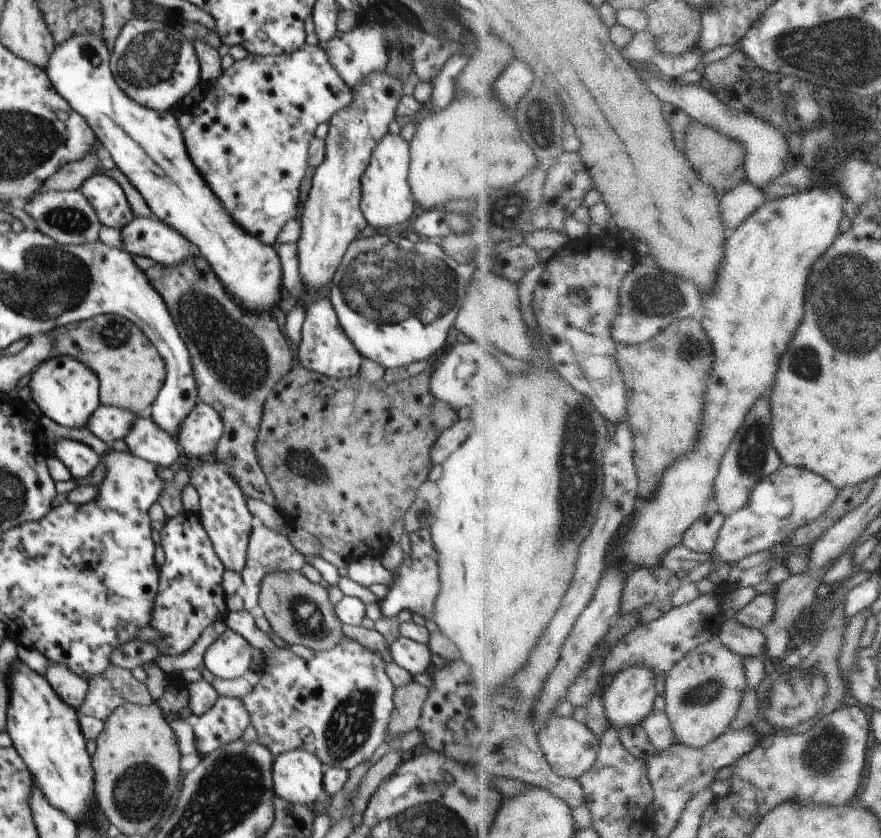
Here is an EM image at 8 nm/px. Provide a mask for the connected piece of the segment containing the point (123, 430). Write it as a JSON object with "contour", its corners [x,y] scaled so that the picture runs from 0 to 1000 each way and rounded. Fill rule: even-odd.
{"contour":[[[115,482],[103,494],[98,510],[127,536],[129,527],[142,525],[153,499],[153,495],[141,488]]]}

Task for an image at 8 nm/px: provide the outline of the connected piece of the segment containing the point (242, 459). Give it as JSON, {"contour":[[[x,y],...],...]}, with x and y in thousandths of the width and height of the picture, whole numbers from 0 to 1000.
{"contour":[[[226,301],[202,317],[177,314],[165,327],[184,353],[213,414],[226,477],[245,488],[253,501],[253,517],[242,539],[245,549],[268,573],[278,594],[300,594],[306,589],[306,580],[293,551],[289,530],[300,480],[318,452],[331,442],[334,415],[304,372],[281,372],[259,353]]]}

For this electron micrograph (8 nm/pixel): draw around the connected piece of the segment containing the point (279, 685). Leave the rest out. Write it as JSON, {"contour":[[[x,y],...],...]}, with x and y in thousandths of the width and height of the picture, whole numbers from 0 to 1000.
{"contour":[[[260,729],[255,742],[258,749],[275,757],[287,773],[294,771],[301,786],[300,800],[295,809],[288,813],[287,825],[272,834],[284,853],[295,890],[302,890],[312,903],[330,895],[350,895],[370,915],[380,914],[398,920],[417,908],[427,893],[438,884],[440,863],[447,847],[448,819],[438,804],[439,790],[431,780],[418,776],[393,758],[377,776],[365,778],[343,770],[326,768],[322,773],[316,773],[305,760],[295,759],[288,743],[288,733]]]}

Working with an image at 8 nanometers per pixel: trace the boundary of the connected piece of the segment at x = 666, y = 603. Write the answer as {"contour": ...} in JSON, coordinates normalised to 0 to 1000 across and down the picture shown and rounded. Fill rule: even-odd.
{"contour":[[[756,675],[747,680],[742,678],[723,680],[714,686],[701,737],[713,735],[722,728],[726,730],[745,715],[751,716],[751,733],[760,733],[760,729],[765,728],[765,711],[770,709],[775,697],[776,691],[770,690],[770,685]]]}

